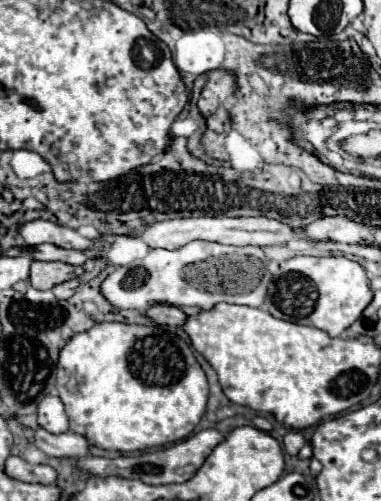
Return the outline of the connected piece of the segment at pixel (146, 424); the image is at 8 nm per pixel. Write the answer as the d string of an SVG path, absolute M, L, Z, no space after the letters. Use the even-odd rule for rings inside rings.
M96 323L88 331L76 333L62 347L56 373L56 387L66 407L70 431L84 435L90 445L102 449L130 453L182 441L192 433L206 411L208 381L190 343L162 325Z

